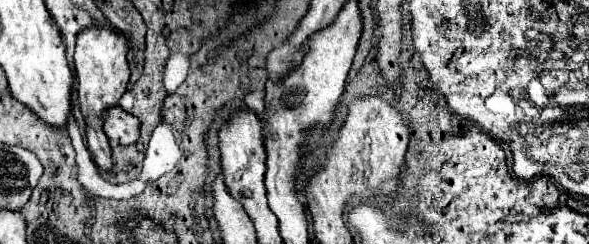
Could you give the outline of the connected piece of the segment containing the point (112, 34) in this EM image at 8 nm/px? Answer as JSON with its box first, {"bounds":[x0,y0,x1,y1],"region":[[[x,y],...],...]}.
{"bounds":[73,26,129,170],"region":[[[89,26],[77,34],[77,46],[73,54],[75,74],[77,74],[77,92],[79,92],[79,108],[87,122],[87,142],[89,152],[95,164],[103,170],[111,170],[111,146],[103,132],[103,116],[105,110],[119,104],[121,94],[129,84],[129,64],[127,64],[127,38],[115,32],[111,26]]]}

